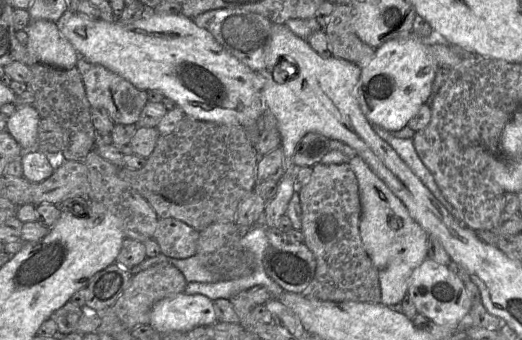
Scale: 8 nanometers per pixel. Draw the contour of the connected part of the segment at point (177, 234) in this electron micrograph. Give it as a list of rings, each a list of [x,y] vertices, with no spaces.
[[[174,218],[158,219],[153,238],[160,247],[161,254],[186,259],[197,251],[199,231]]]

